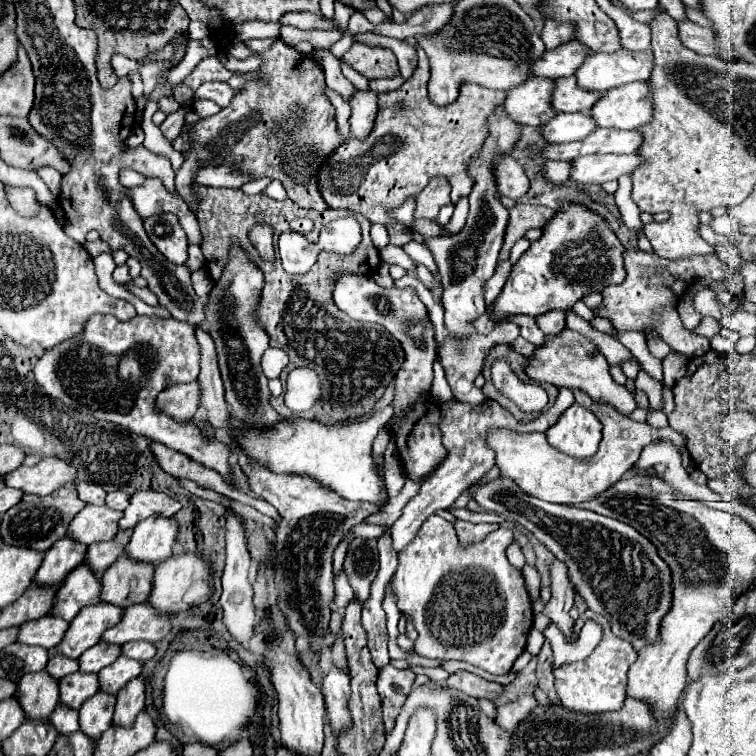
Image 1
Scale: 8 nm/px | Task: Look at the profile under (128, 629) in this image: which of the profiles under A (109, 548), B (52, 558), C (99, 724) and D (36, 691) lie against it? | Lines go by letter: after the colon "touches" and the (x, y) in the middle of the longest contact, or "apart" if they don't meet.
A: apart
B: apart
C: apart
D: apart

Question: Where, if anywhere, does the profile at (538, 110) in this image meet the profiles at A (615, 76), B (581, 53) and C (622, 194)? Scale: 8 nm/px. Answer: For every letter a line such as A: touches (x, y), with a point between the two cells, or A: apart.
A: apart
B: touches (542, 77)
C: apart

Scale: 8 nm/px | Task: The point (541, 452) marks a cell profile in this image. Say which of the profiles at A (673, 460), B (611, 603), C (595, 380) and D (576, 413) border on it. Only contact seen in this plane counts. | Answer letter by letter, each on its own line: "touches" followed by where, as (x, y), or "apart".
A: touches (650, 443)
B: touches (534, 495)
C: touches (612, 408)
D: touches (575, 456)

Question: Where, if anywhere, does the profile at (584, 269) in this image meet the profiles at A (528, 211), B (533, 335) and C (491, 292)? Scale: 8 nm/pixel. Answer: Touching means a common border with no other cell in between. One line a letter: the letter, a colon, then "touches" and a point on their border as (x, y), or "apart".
A: touches (549, 220)
B: touches (525, 314)
C: touches (503, 286)

